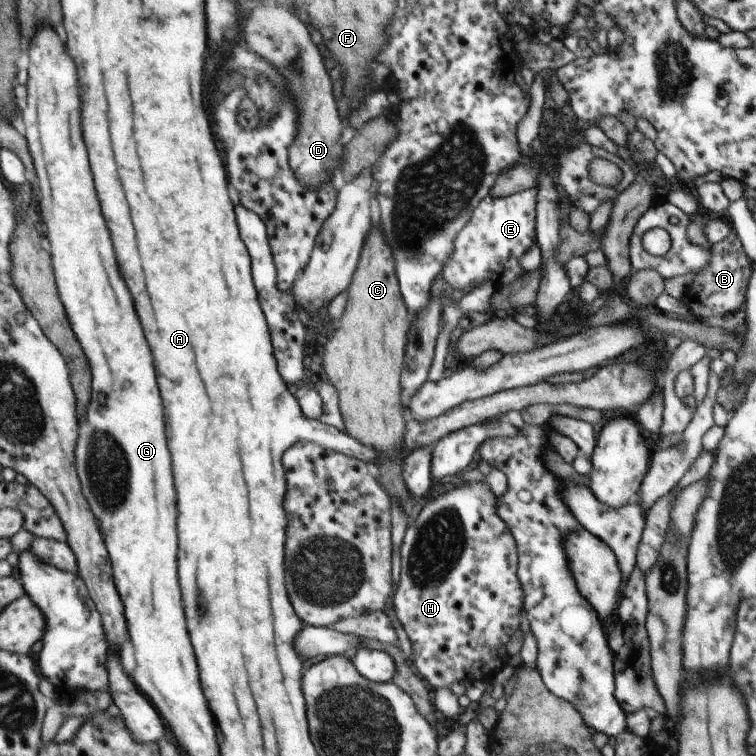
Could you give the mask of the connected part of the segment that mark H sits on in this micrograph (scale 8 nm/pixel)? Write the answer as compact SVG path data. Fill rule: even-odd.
M473 481L455 486L452 490L448 489L443 494L437 496L433 500L429 500L415 520L411 520L405 529L403 539L400 544L400 574L399 580L395 586L394 597L391 598L391 604L396 618L403 628L410 645L410 659L413 662L419 676L421 676L431 689L443 688L449 686L451 682L461 680L477 679L477 676L483 676L485 672L491 670L499 670L505 664L505 650L503 646L507 646L507 642L511 640L511 634L517 630L519 626L519 618L521 618L521 586L519 580L515 576L515 544L513 544L513 536L510 530L507 530L507 524L498 516L498 500L491 492L489 486L483 481Z

